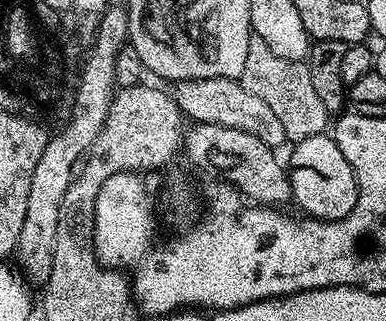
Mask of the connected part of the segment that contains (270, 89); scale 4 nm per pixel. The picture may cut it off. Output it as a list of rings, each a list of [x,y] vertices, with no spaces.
[[[253,36],[249,40],[245,72],[241,72],[241,76],[237,79],[245,88],[245,92],[258,96],[277,115],[281,128],[285,128],[287,142],[291,144],[305,140],[309,136],[317,136],[328,129],[327,106],[323,103],[318,88],[315,87],[316,75],[312,67],[307,65],[306,61],[294,62],[285,60],[285,56],[276,56],[265,45],[265,40]]]

